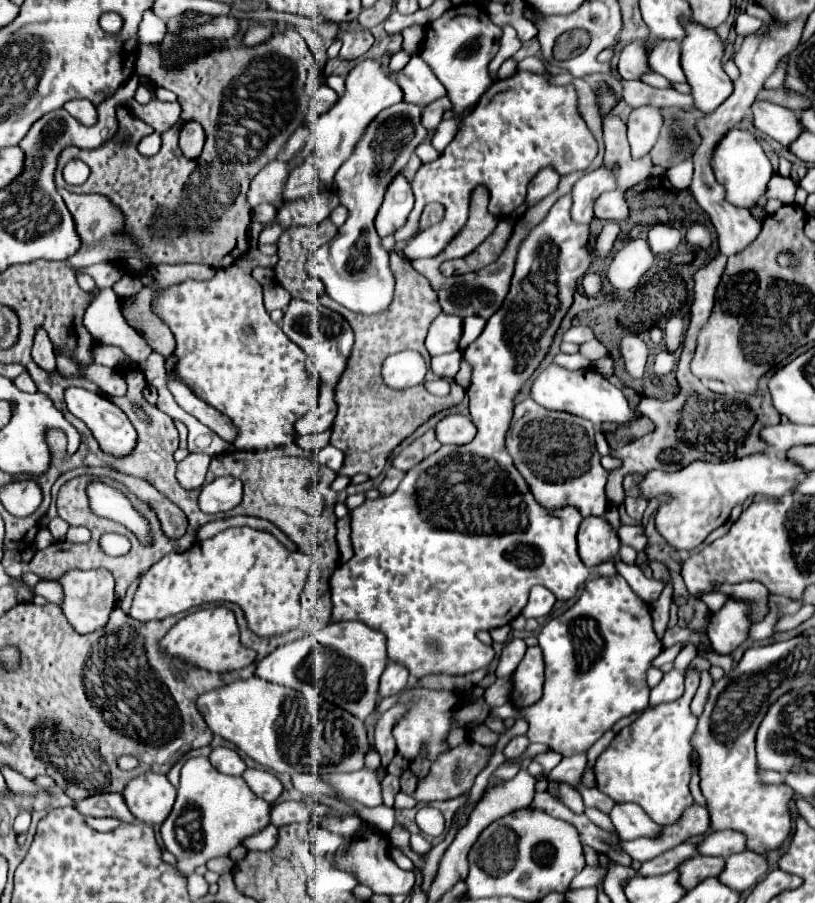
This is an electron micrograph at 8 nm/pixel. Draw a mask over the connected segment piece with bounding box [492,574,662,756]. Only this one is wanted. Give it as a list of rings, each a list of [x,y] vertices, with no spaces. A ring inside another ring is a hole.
[[[616,574],[612,578],[600,576],[588,580],[576,604],[562,616],[552,618],[542,628],[542,632],[538,634],[538,644],[542,648],[546,662],[546,682],[542,698],[528,708],[514,708],[504,704],[492,710],[492,714],[502,720],[506,718],[526,720],[528,722],[526,734],[530,742],[542,742],[552,750],[560,752],[562,756],[586,752],[608,728],[614,726],[614,722],[634,712],[640,712],[648,706],[650,688],[646,684],[646,670],[650,668],[650,660],[661,653],[662,644],[658,642],[652,630],[652,616],[648,604],[634,594],[634,590],[622,576]]]

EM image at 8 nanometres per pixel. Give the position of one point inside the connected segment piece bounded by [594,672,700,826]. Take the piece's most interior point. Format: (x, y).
(648, 763)

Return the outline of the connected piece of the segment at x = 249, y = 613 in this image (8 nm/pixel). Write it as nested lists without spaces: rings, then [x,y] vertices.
[[[228,528],[210,540],[196,542],[182,554],[170,552],[156,562],[140,580],[130,616],[140,622],[150,622],[190,610],[190,600],[196,600],[196,606],[217,601],[232,602],[242,608],[248,628],[254,634],[282,634],[296,628],[300,622],[300,612],[292,612],[292,606],[300,606],[298,598],[302,594],[310,562],[308,554],[286,550],[270,532]]]

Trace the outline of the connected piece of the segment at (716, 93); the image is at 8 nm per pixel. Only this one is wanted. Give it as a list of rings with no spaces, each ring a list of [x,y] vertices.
[[[686,22],[686,38],[682,40],[682,68],[688,76],[688,84],[692,86],[694,106],[702,114],[712,114],[730,94],[732,94],[732,80],[722,68],[722,56],[724,56],[724,44],[718,38],[718,34],[710,28],[704,28],[696,22]]]

